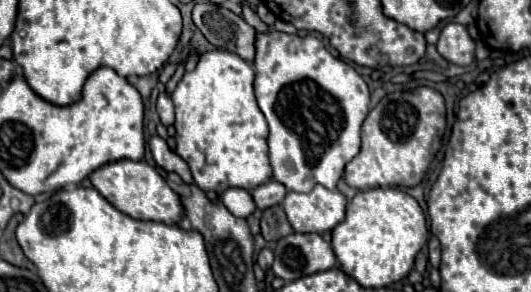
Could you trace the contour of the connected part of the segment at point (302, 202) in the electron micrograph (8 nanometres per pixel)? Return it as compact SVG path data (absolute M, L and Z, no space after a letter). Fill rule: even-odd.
M317 184L317 188L307 194L287 192L281 208L285 210L287 220L295 232L323 234L345 220L343 204L345 196L341 192L327 190Z

